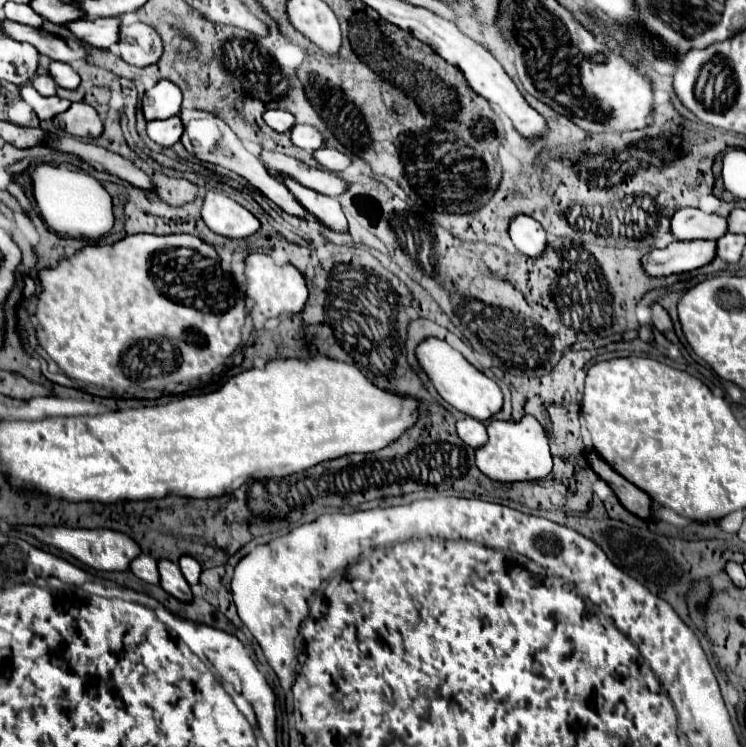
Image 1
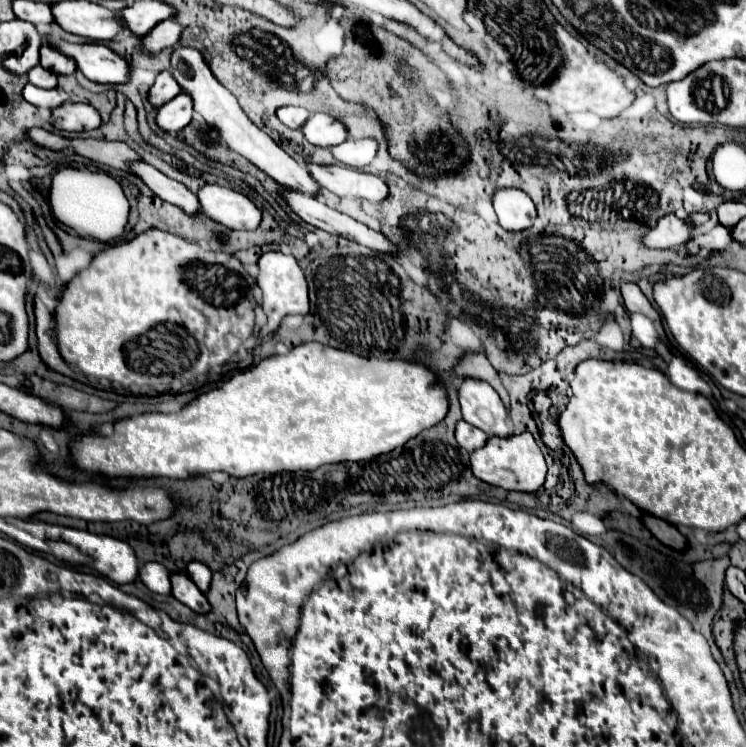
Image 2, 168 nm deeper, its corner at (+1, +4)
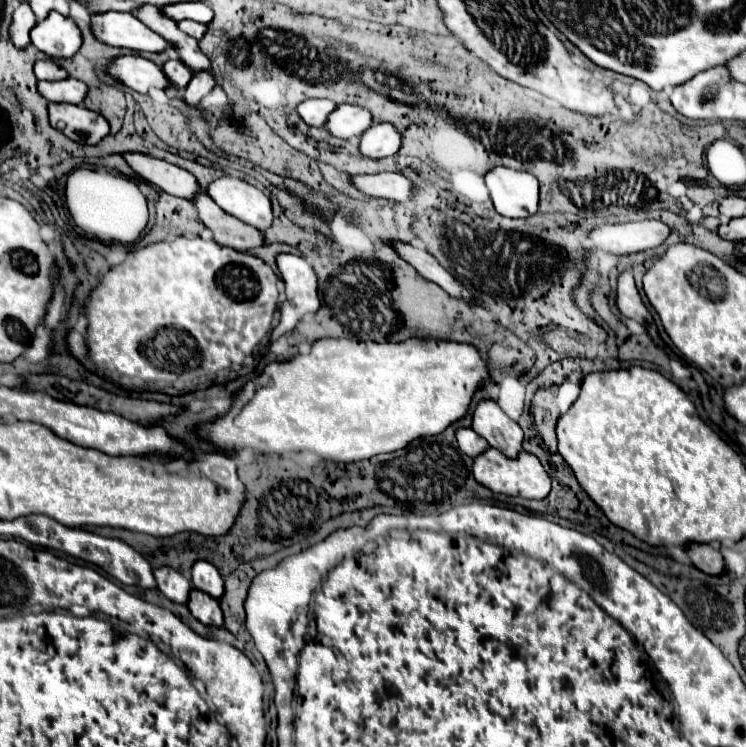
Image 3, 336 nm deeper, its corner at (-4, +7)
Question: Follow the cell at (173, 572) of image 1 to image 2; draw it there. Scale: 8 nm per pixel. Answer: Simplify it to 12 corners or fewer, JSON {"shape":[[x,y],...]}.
{"shape":[[184,571],[170,573],[172,597],[196,613],[210,611],[206,595]]}

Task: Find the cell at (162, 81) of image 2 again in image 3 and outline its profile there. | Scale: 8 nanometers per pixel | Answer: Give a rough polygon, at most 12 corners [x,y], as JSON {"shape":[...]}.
{"shape":[[179,58],[167,60],[163,70],[173,86],[187,86],[191,72]]}

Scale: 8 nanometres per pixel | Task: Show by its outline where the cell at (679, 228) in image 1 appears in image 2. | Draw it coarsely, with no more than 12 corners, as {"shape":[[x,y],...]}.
{"shape":[[664,215],[644,237],[652,249],[672,249],[690,239],[694,223]]}

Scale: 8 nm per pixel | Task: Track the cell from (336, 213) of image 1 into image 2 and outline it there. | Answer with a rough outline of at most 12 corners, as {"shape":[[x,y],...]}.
{"shape":[[174,49],[172,75],[228,149],[280,185],[320,185],[240,109],[200,51]]}

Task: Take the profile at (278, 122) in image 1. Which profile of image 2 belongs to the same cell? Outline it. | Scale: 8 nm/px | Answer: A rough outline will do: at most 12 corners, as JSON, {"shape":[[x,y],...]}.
{"shape":[[280,107],[278,119],[290,127],[300,129],[308,119],[304,107]]}

